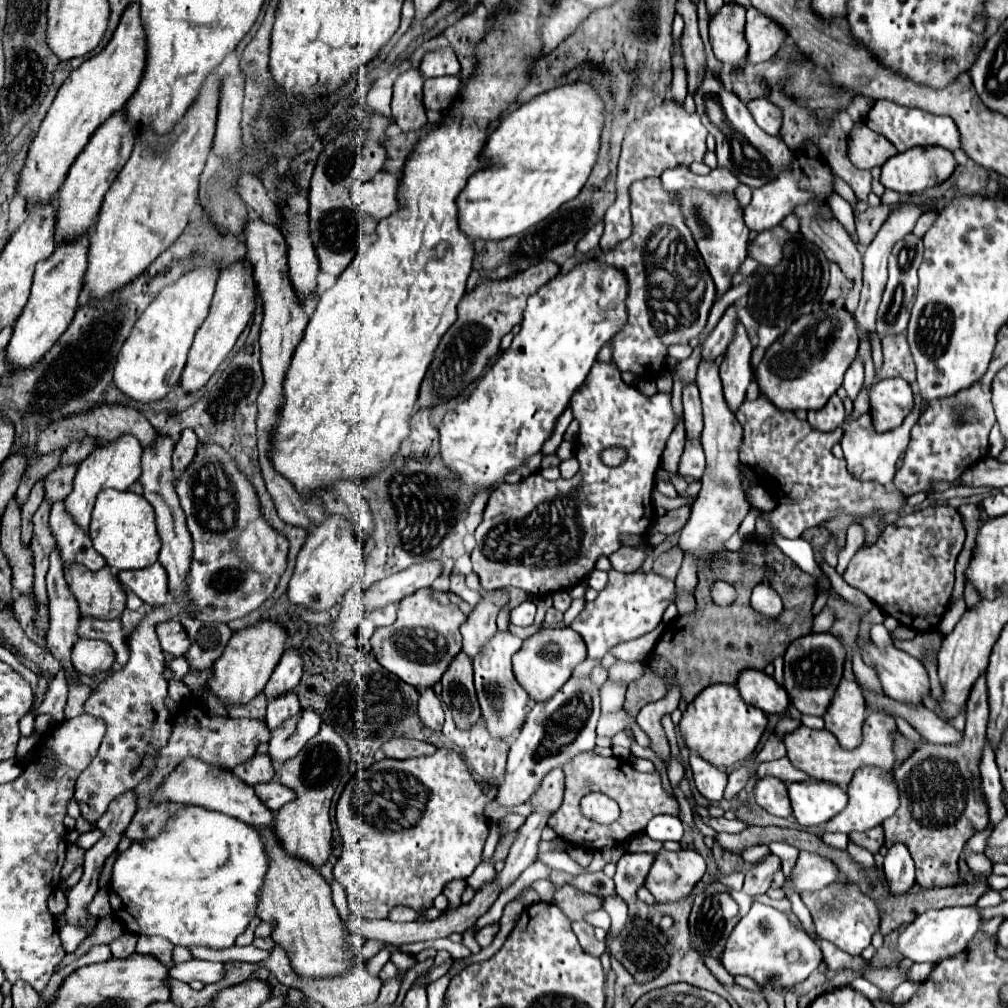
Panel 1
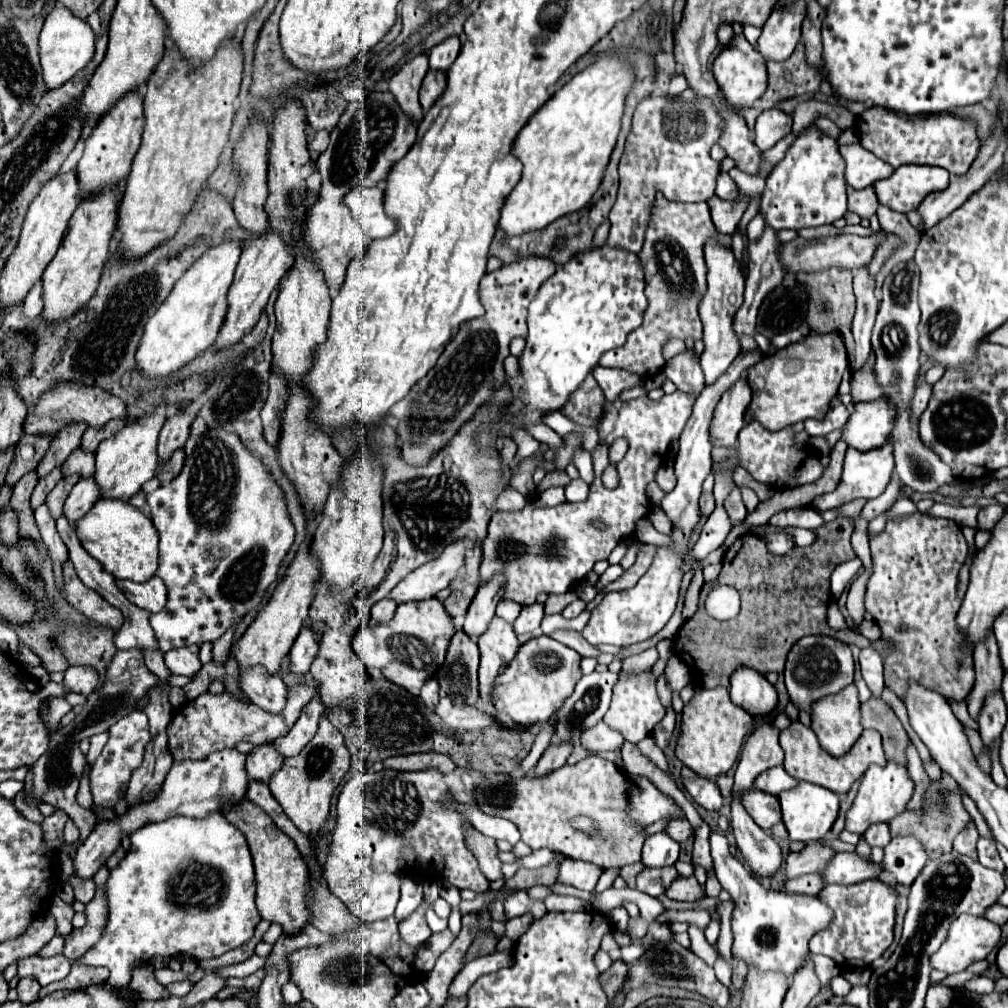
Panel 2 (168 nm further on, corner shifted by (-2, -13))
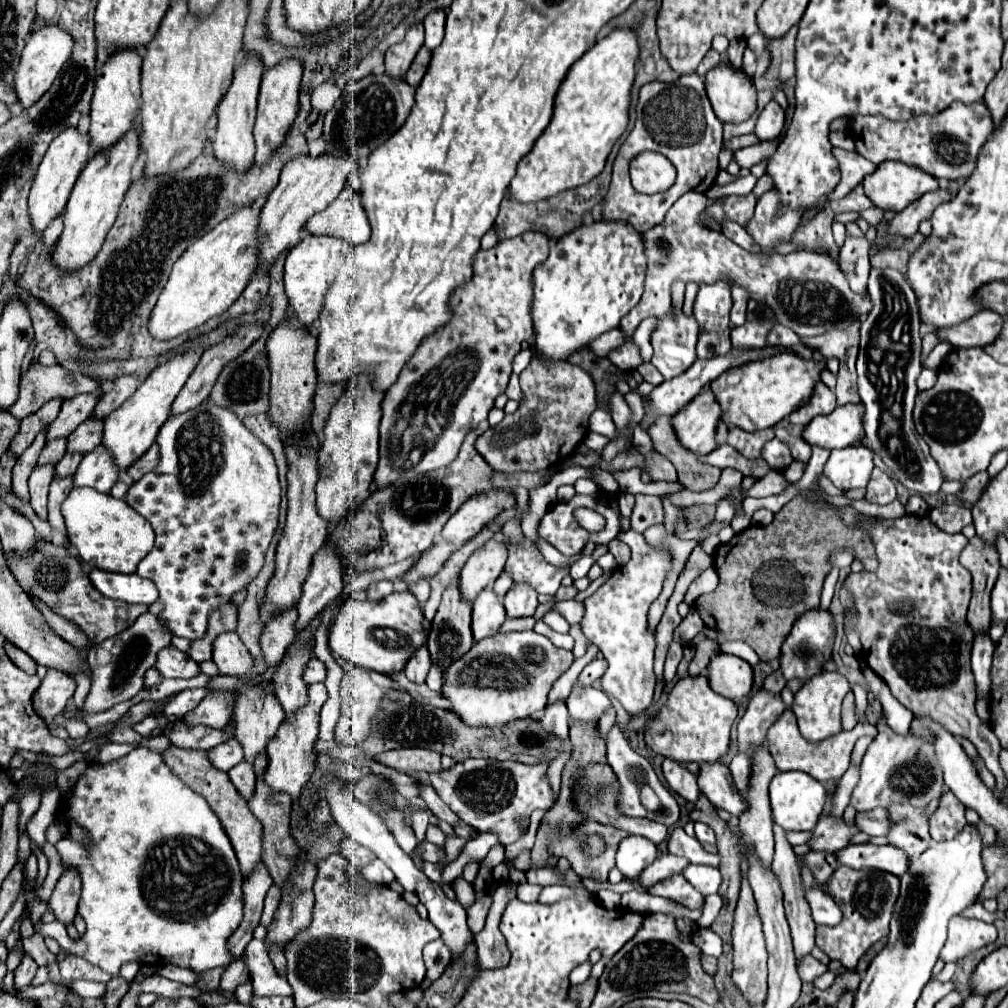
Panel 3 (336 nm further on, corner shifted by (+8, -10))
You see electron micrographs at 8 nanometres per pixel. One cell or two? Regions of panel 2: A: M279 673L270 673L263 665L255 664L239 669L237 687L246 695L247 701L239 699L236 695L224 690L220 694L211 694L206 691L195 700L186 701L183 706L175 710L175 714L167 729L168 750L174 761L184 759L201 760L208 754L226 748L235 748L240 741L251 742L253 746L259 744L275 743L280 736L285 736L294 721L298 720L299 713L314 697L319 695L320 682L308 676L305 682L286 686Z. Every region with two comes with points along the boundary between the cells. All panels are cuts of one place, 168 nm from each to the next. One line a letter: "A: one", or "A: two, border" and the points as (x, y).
A: two, border (287, 687), (285, 706), (279, 712), (265, 711), (251, 700), (248, 700)

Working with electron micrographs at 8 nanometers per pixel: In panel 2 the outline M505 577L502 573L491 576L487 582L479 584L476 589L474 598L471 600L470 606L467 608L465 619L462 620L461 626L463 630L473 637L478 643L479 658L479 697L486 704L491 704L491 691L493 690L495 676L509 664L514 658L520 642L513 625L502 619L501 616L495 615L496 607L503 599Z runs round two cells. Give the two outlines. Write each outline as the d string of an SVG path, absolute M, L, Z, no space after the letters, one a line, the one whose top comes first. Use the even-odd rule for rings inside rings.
M502 573L491 576L487 582L479 584L474 598L467 608L461 626L470 637L477 640L486 631L495 615L496 607L503 599L505 577Z
M494 615L486 631L476 640L479 646L479 697L491 704L495 676L514 658L520 642L513 625Z

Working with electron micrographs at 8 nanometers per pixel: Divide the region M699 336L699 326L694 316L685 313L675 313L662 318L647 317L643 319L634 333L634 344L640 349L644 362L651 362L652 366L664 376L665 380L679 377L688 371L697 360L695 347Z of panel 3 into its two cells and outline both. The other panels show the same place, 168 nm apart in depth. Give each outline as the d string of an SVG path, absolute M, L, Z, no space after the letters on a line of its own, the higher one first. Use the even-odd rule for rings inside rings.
M675 313L658 318L656 331L652 332L653 356L651 364L664 376L665 380L679 377L681 373L688 371L697 360L695 347L699 336L699 326L694 316L685 313Z
M647 317L647 319L641 321L634 333L634 344L640 349L641 357L644 362L651 362L653 356L652 332L656 331L657 326L657 317Z

